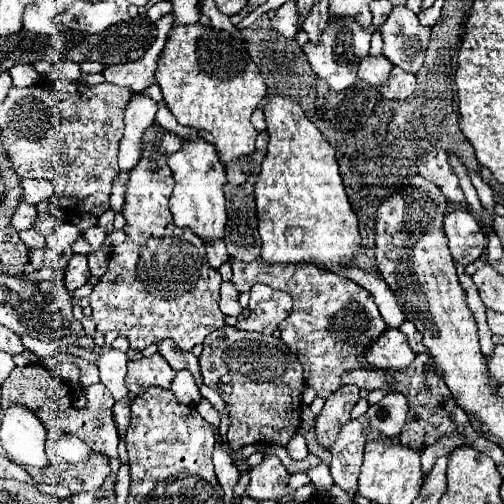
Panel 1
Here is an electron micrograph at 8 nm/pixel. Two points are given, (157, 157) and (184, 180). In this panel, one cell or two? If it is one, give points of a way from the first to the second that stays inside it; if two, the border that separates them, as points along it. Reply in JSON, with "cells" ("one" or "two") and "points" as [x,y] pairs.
{"cells":"two","points":[[182,139],[181,148],[177,152],[173,152],[167,160],[174,180],[174,190],[169,200],[169,210],[173,218]]}

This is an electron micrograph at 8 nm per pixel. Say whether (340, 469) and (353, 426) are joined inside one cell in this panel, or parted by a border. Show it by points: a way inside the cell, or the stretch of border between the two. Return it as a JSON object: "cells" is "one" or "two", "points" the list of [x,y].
{"cells":"one","points":[[335,453]]}

